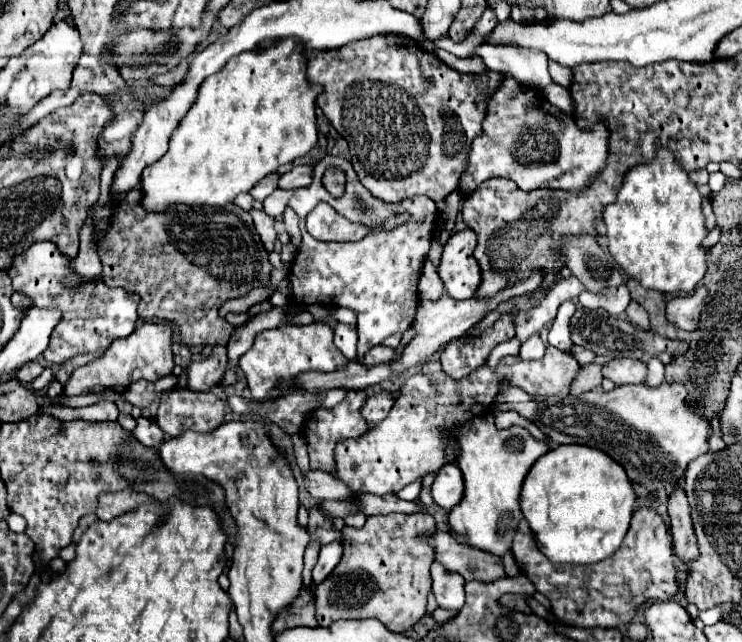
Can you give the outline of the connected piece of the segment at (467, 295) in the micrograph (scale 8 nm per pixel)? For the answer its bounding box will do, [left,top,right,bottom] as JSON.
[437,229,481,299]

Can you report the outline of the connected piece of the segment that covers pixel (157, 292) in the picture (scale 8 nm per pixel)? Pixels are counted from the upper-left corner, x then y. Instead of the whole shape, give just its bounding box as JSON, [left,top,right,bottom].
[99,187,273,347]

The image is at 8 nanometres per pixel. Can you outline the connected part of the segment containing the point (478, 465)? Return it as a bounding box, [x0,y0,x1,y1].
[449,415,549,557]

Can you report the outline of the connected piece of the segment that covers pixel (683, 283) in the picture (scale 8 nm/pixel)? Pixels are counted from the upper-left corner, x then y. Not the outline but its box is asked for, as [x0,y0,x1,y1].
[603,149,709,293]

